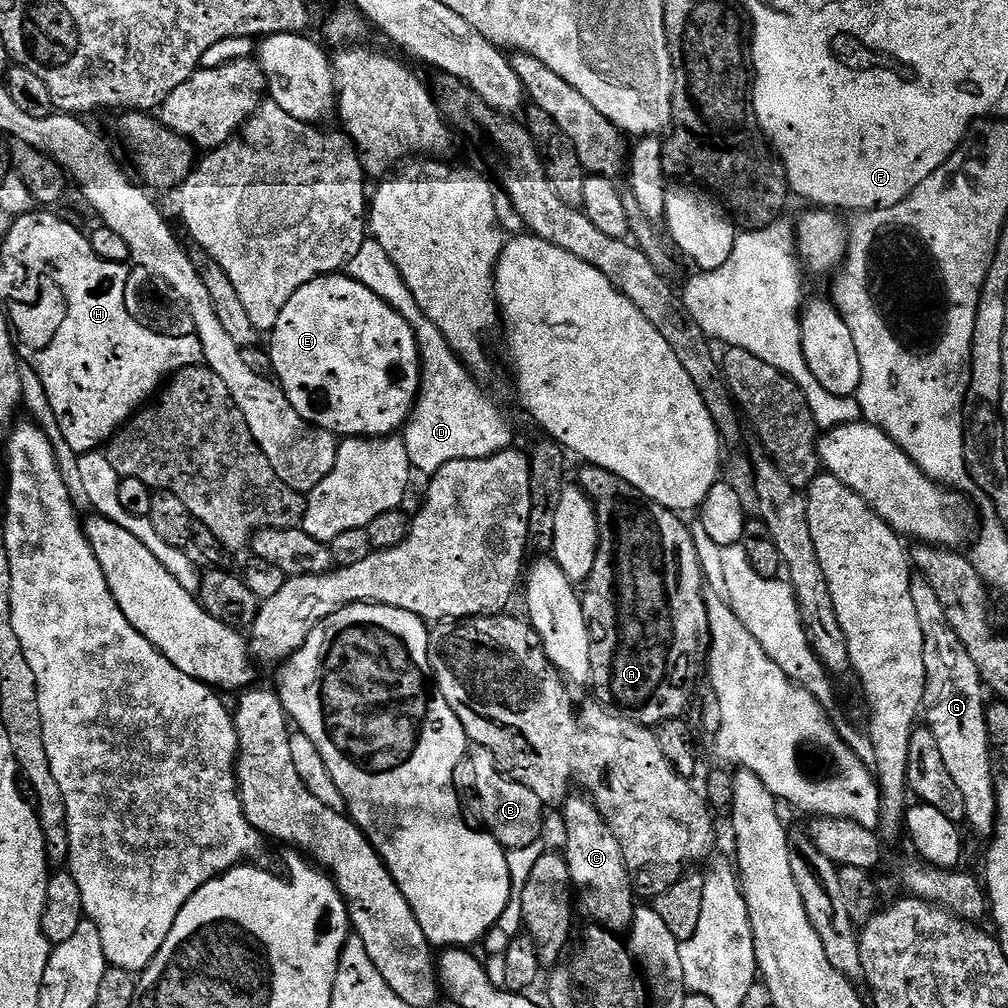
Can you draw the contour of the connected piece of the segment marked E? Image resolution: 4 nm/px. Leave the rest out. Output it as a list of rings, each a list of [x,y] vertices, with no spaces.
[[[347,274],[318,276],[311,280],[310,283],[302,286],[292,295],[290,302],[286,302],[286,306],[282,306],[282,314],[278,314],[278,322],[272,327],[270,339],[272,339],[270,355],[275,379],[284,389],[290,406],[294,406],[294,410],[298,410],[300,417],[307,420],[309,425],[324,428],[337,437],[347,438],[349,436],[390,436],[399,433],[408,423],[408,415],[411,414],[412,408],[416,404],[416,395],[420,392],[420,370],[422,367],[420,347],[410,322],[406,322],[406,318],[402,318],[402,314],[398,314],[398,310],[394,310],[378,294],[374,294],[374,290],[362,286],[362,282],[353,280]]]

